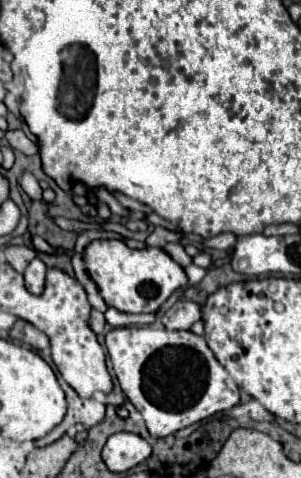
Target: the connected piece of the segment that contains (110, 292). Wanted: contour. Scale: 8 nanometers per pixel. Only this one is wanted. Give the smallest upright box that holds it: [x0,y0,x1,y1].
[84,239,188,313]

